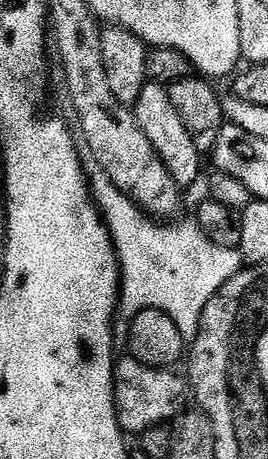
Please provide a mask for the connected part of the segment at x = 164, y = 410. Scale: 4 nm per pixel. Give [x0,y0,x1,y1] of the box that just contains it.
[115,359,188,434]

